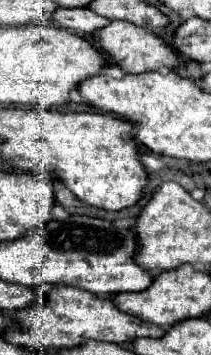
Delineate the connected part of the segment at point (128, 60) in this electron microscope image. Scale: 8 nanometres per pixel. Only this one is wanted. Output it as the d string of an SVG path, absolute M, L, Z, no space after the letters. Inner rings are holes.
M112 20L108 26L100 28L100 32L94 32L94 38L100 46L100 50L112 58L112 62L116 66L120 66L124 72L130 74L140 74L140 72L148 72L148 70L164 70L164 68L174 68L182 62L182 58L160 40L160 36L156 36L154 32L134 26L130 22L122 22L122 20Z

